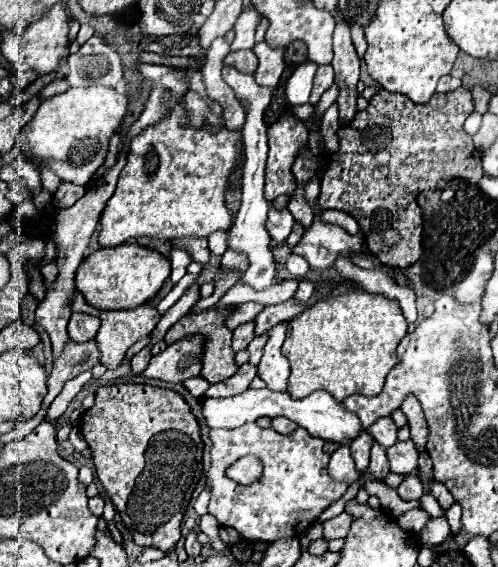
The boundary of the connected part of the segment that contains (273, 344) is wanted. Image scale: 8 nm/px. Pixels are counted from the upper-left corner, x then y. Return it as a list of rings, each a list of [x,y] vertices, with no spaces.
[[[280,321],[268,331],[268,343],[264,347],[262,361],[258,363],[258,377],[266,381],[268,389],[276,389],[276,391],[286,389],[286,381],[290,375],[288,359],[280,353],[280,347],[286,337],[286,327],[288,321]]]

